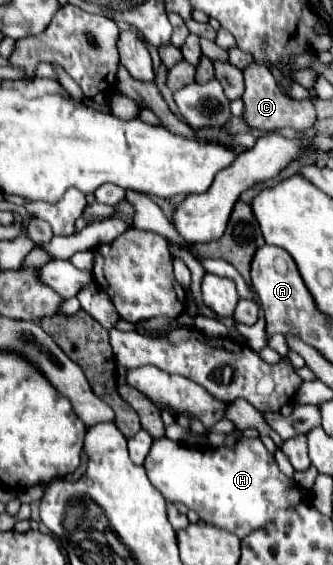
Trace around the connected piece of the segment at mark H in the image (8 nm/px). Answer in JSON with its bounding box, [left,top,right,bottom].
[144,437,306,539]

